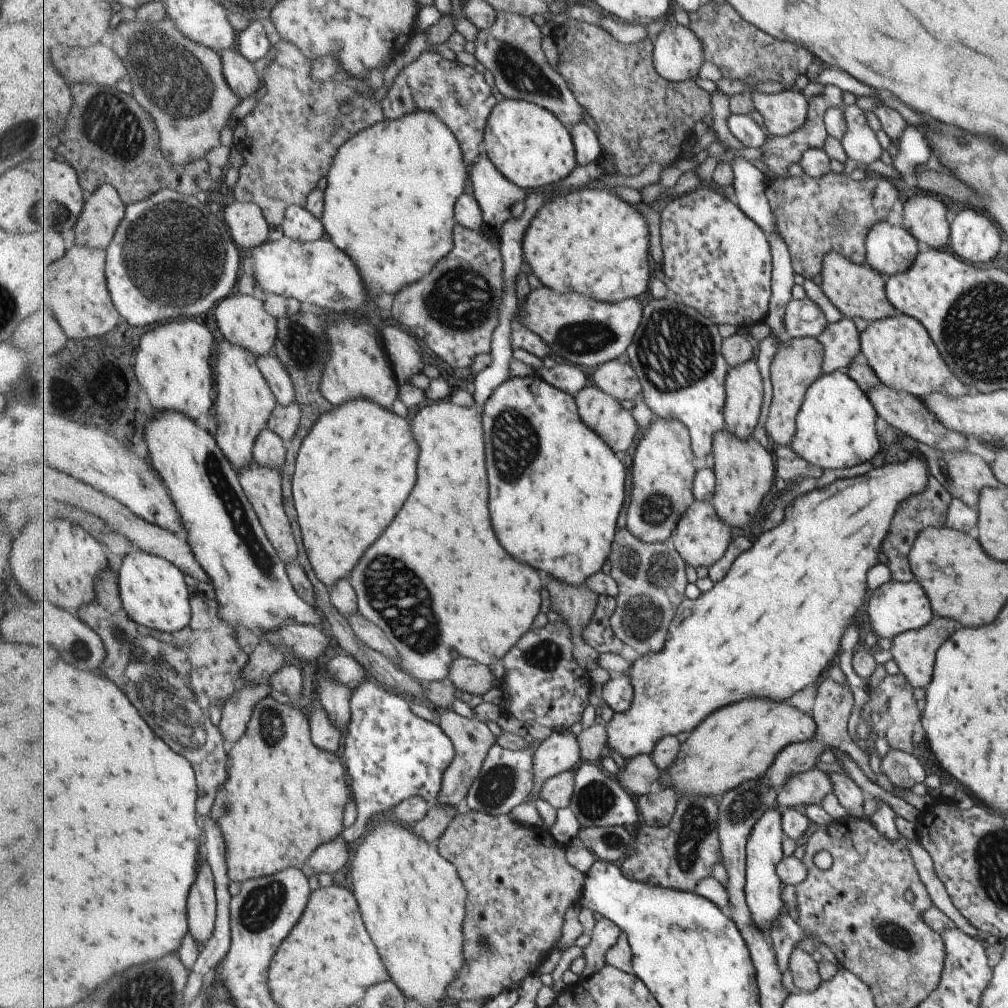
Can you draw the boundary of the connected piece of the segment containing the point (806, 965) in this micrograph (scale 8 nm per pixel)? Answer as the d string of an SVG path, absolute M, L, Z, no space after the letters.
M795 945L789 958L789 970L799 991L813 991L820 984L816 962L800 945Z

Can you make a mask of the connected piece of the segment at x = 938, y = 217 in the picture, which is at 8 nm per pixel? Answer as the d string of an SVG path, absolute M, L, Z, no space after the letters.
M917 194L903 202L902 228L915 241L924 242L931 249L941 248L948 239L945 206L931 194Z

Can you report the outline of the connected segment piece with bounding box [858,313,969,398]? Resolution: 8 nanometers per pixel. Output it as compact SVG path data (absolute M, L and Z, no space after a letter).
M899 313L897 315L871 321L858 334L860 354L864 356L867 365L873 370L875 377L888 388L904 391L917 398L927 397L929 394L943 393L949 397L961 397L968 394L969 388L962 384L952 370L947 367L944 359L939 355L925 328L915 318Z

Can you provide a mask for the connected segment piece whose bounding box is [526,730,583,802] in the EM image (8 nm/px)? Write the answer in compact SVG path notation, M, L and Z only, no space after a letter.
M570 730L555 731L541 742L534 757L535 786L526 802L539 798L543 784L551 778L575 768L582 761L578 736Z

